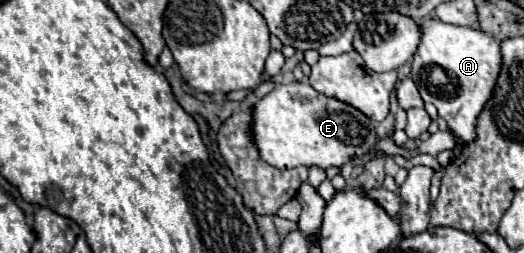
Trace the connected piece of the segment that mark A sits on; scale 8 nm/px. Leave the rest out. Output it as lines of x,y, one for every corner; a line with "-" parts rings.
426,18
418,24
422,38
412,58
412,78
422,78
440,118
464,140
476,138
474,126
500,72
500,44
480,30

